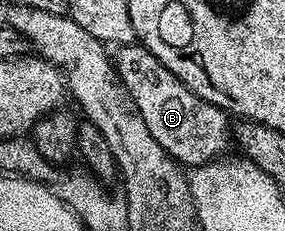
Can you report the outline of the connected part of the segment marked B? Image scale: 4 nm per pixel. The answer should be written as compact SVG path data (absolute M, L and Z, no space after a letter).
M141 44L120 45L114 50L113 64L120 83L127 90L131 102L137 107L149 135L161 143L169 156L184 167L208 165L227 149L232 140L233 129L227 125L228 114L213 103L201 99L157 55L153 55Z

